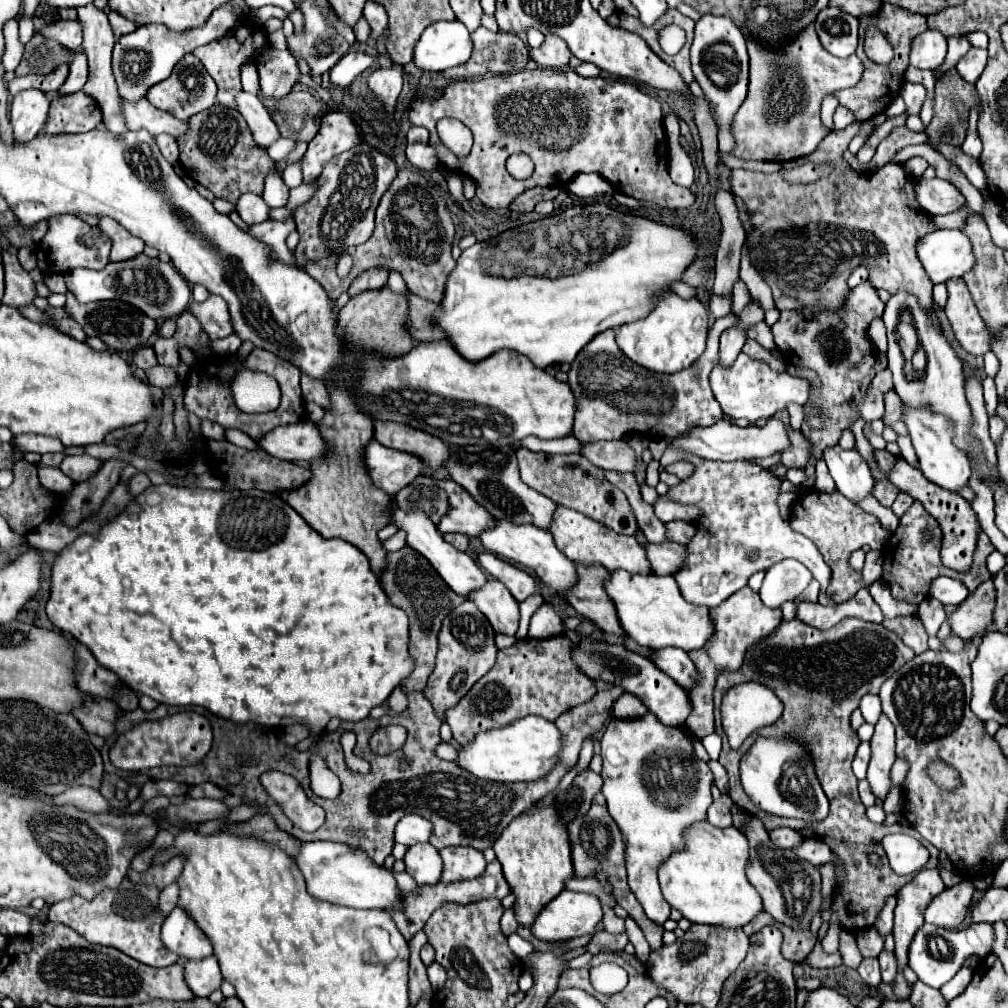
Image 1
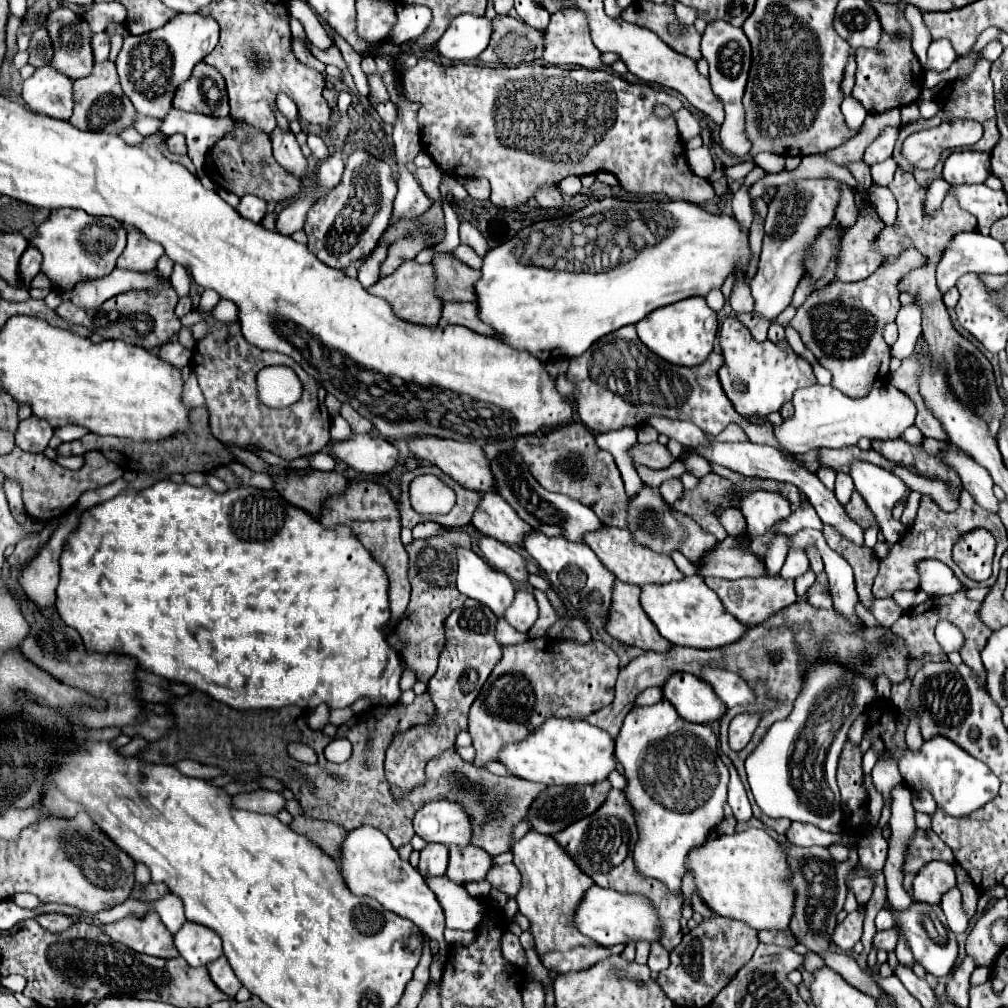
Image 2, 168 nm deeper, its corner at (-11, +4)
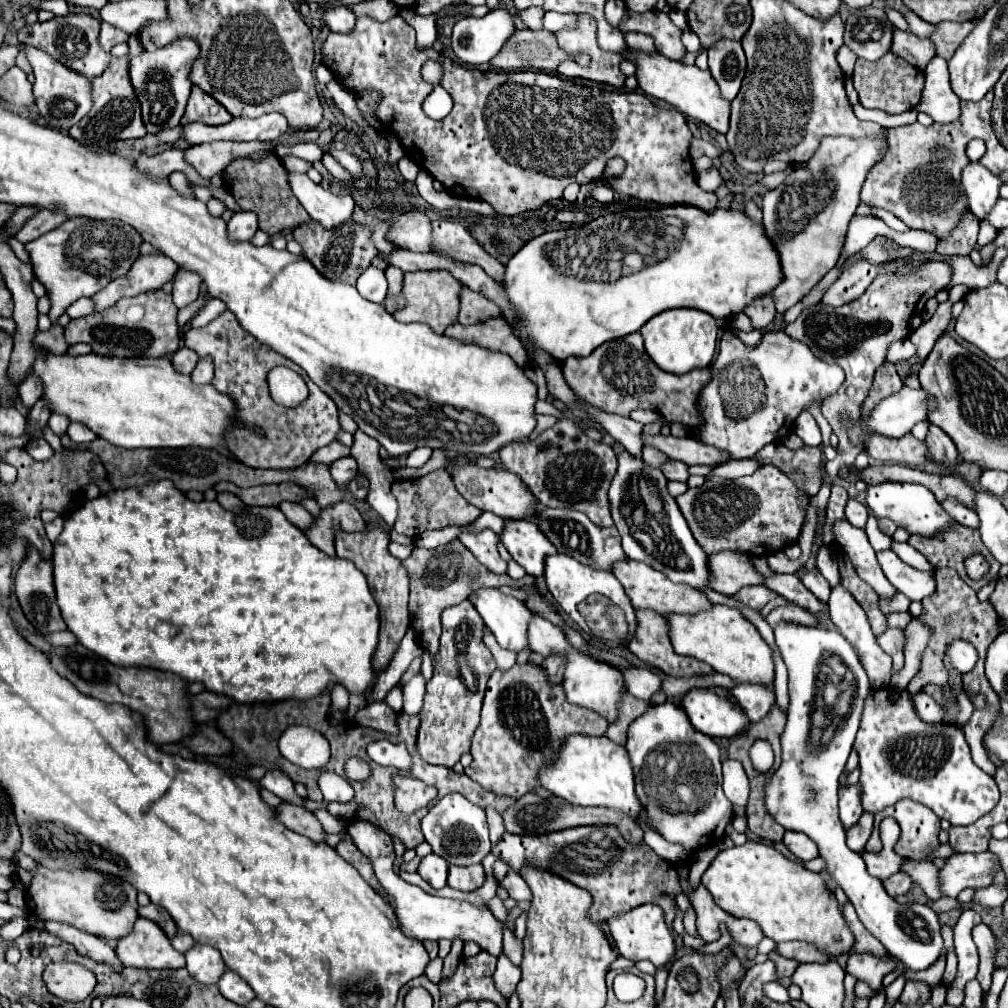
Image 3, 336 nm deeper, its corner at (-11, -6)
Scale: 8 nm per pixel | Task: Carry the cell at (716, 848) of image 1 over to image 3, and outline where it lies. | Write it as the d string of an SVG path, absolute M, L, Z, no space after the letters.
M747 841L741 847L731 847L731 849L721 851L713 859L709 869L703 873L701 885L713 895L713 901L723 911L727 911L733 917L745 917L745 919L755 921L761 927L763 935L773 939L775 943L793 941L793 939L809 941L809 943L815 943L817 947L821 947L829 957L851 951L853 935L851 935L849 927L845 927L847 923L843 919L843 913L839 911L837 899L835 899L833 893L829 893L825 889L825 883L823 883L821 875L813 873L813 871L807 871L803 865L787 859L785 855L781 855L773 847Z

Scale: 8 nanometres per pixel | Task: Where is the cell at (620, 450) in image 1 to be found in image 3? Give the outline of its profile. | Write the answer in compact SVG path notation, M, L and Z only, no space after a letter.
M667 459L661 467L663 475L667 477L667 481L687 481L689 479L689 467L681 461L673 461L673 459Z

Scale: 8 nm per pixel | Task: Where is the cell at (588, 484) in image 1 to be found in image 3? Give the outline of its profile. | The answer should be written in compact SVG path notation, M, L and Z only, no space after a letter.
M569 417L559 419L535 441L515 441L501 451L503 467L519 475L529 491L547 507L567 507L583 511L595 525L613 527L609 511L609 483L617 473L617 457L605 443L593 441Z

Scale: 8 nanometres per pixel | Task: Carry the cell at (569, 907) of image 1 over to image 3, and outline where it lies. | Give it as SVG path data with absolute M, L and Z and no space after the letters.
M639 905L633 911L625 911L621 915L615 915L613 919L607 919L611 937L619 949L619 955L631 961L641 961L641 959L649 959L655 967L665 965L671 961L673 953L675 953L675 941L673 935L669 933L665 919L663 919L663 911L659 905Z

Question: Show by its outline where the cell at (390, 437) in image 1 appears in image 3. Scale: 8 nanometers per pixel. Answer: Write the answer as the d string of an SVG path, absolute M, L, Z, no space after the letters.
M451 463L453 471L451 471L451 479L457 487L457 491L463 495L463 499L467 499L467 503L475 505L481 511L491 511L503 519L523 519L523 517L531 517L535 513L535 497L527 491L527 487L523 485L523 481L513 475L507 469L483 469L477 463L465 463L465 465L457 465Z

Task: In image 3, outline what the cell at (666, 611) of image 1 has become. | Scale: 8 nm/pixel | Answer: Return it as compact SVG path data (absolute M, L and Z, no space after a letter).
M713 605L709 611L697 615L667 615L669 639L679 655L695 657L715 671L737 679L737 683L767 685L773 679L773 655L769 645L759 635L757 627L749 623L737 609L727 605Z

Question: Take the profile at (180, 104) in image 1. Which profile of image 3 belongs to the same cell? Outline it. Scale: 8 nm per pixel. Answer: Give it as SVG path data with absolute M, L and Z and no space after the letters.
M193 87L181 123L199 121L205 125L225 125L231 119L233 119L231 113L221 103L217 103L217 99L213 99L209 93L201 91L199 87Z

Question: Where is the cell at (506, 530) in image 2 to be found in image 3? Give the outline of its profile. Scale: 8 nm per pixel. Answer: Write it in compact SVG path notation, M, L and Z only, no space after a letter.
M505 519L505 527L499 539L511 557L533 577L541 577L543 559L557 553L557 549L539 531L539 527L527 519Z

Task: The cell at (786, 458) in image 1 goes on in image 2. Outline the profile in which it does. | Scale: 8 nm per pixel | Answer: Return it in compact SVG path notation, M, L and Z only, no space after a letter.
M841 447L841 449L821 449L821 463L829 465L835 471L845 471L849 473L849 467L853 461L867 461L873 465L879 465L883 469L893 469L893 467L905 467L901 463L889 461L877 451L861 451L859 447Z

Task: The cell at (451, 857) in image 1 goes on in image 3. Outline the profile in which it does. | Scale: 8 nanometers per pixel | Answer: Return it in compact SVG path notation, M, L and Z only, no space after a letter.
M469 865L469 867L449 867L449 887L459 891L475 891L485 883L485 869L483 865Z

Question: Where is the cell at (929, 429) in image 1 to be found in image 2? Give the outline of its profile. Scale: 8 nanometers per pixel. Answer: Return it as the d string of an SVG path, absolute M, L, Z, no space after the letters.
M947 449L945 461L957 471L963 489L971 493L979 507L991 513L999 513L999 499L993 495L993 479L989 477L989 471L985 467L975 463L967 453L955 453L951 449Z

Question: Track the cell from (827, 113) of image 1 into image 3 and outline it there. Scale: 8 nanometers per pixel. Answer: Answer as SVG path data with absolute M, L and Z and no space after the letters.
M841 47L839 49L839 53L837 53L837 61L839 61L839 65L841 65L841 69L843 69L843 73L847 75L847 77L851 77L853 75L853 67L855 67L855 61L857 61L857 57L853 55L853 51L849 51L849 47Z

